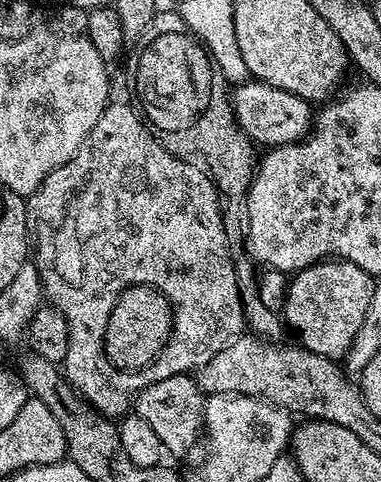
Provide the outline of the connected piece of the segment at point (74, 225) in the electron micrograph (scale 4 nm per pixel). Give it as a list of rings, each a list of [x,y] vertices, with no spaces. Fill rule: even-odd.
[[[127,102],[109,103],[108,107],[104,109],[102,118],[98,118],[98,122],[94,122],[94,130],[90,130],[90,134],[86,134],[86,138],[82,142],[82,146],[78,146],[78,154],[74,154],[74,158],[70,158],[70,162],[54,169],[44,179],[39,190],[27,197],[26,222],[28,223],[30,248],[34,253],[34,263],[40,275],[43,295],[46,297],[47,303],[56,308],[68,323],[68,346],[66,358],[62,361],[64,379],[102,416],[123,417],[133,407],[134,397],[141,389],[154,382],[162,382],[162,378],[195,373],[202,366],[206,366],[206,362],[210,362],[210,358],[214,358],[214,354],[218,354],[218,350],[225,348],[230,340],[236,339],[245,331],[242,299],[239,297],[234,266],[228,256],[228,239],[224,233],[224,223],[220,213],[220,195],[216,193],[212,177],[199,163],[189,162],[187,159],[170,154],[170,150],[163,148],[150,134],[148,125],[138,118],[138,114],[134,114],[131,104]],[[134,284],[148,284],[169,300],[173,312],[173,326],[169,340],[154,360],[135,372],[123,372],[112,367],[111,362],[107,360],[107,354],[104,353],[104,339],[106,338],[107,320],[110,318],[110,312],[114,309],[116,300],[122,292]]]

